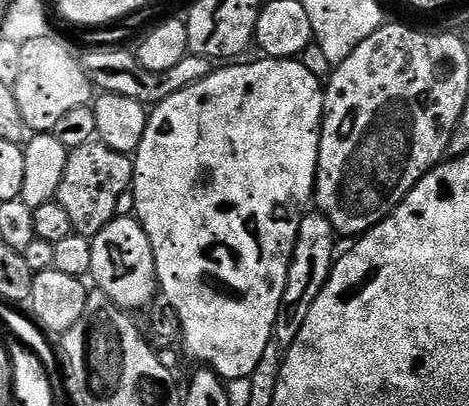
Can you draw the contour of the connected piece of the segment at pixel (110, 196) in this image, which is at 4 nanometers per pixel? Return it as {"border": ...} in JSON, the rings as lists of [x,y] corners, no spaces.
{"border":[[[94,141],[70,150],[56,202],[67,209],[76,234],[92,237],[98,235],[111,220],[118,218],[119,197],[123,197],[123,193],[132,186],[133,159],[111,149],[106,143]]]}

